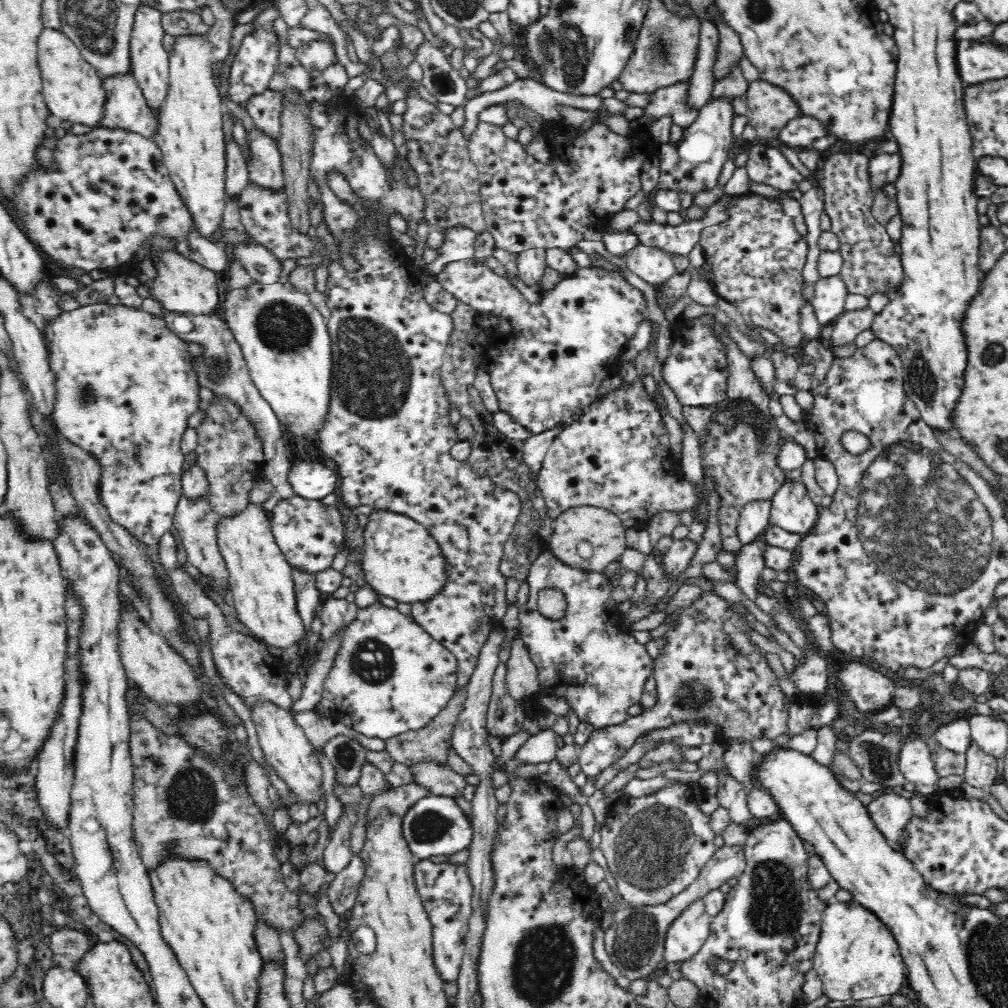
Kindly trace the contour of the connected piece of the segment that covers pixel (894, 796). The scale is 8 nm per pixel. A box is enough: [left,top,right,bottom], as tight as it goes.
[865,790,912,851]

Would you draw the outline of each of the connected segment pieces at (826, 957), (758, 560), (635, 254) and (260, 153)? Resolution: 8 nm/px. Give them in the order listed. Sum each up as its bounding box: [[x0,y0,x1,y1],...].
[[814,900,907,1000],[735,540,770,599],[623,243,677,284],[247,129,284,193]]

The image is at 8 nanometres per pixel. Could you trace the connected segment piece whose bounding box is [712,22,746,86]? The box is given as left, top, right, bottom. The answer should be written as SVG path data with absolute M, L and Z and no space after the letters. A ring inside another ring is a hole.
M715 23L718 31L718 44L714 54L714 65L712 66L713 86L716 82L724 80L732 74L736 66L740 67L740 60L746 55L738 36L738 33L724 23Z

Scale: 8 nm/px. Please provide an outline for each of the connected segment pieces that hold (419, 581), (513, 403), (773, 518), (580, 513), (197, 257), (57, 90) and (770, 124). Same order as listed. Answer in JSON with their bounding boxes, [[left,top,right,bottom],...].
[[363,511,451,604],[435,256,648,435],[770,475,819,535],[548,504,627,573],[175,213,228,272],[37,28,105,128],[746,79,802,141]]

